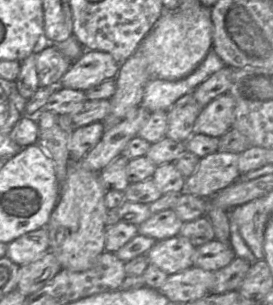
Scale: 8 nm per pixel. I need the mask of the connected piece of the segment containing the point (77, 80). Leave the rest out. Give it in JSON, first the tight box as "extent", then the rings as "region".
{"extent":[60,50,120,91],"region":[[[85,50],[60,80],[62,88],[86,91],[106,80],[114,80],[120,64],[109,53]]]}

